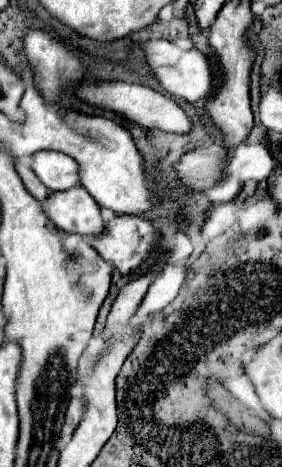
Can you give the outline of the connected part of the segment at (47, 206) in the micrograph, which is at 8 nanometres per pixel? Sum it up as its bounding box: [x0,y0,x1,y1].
[42,185,104,237]

